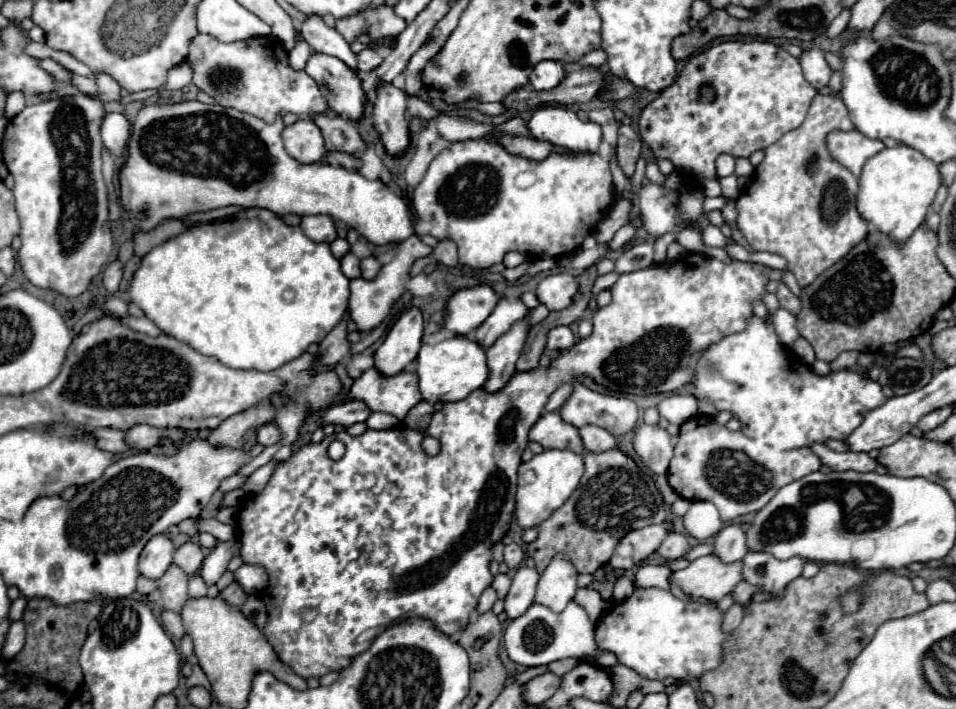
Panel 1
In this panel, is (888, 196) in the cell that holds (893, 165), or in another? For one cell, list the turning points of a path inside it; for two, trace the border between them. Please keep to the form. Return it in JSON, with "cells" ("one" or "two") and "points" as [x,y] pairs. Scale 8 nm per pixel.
{"cells":"one","points":[[889,181]]}

